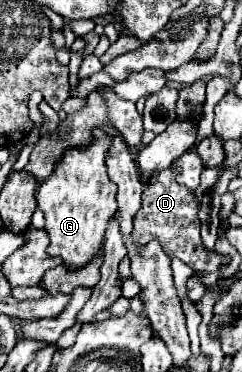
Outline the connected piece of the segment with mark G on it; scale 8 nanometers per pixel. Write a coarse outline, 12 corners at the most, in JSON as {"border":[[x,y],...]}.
{"border":[[112,137],[66,149],[36,201],[52,257],[82,267],[116,209]]}

